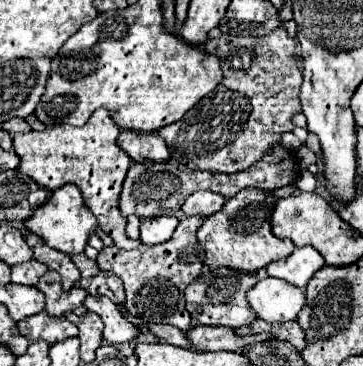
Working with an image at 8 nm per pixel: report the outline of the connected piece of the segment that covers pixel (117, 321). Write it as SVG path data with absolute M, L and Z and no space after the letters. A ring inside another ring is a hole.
M87 296L83 300L83 304L87 306L87 310L91 310L103 318L103 322L105 322L103 338L109 344L123 344L123 342L131 342L137 338L139 330L119 312L117 304L111 302L107 296Z

